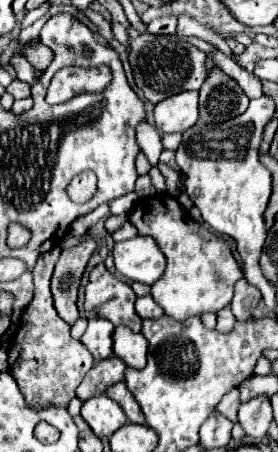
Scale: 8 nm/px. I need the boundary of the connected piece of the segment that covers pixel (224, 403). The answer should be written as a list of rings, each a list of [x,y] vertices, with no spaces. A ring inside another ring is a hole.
[[[231,389],[229,393],[223,395],[221,403],[217,405],[217,411],[221,411],[223,417],[227,417],[231,423],[237,423],[237,407],[241,405],[239,401],[239,389]]]

